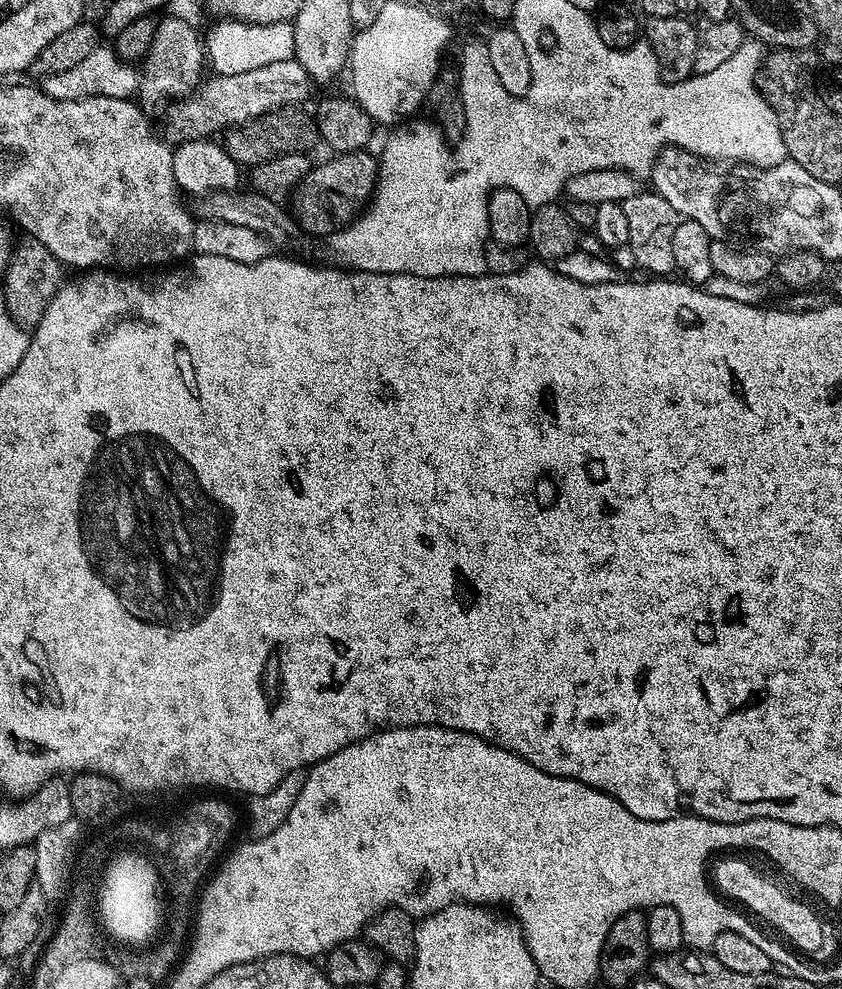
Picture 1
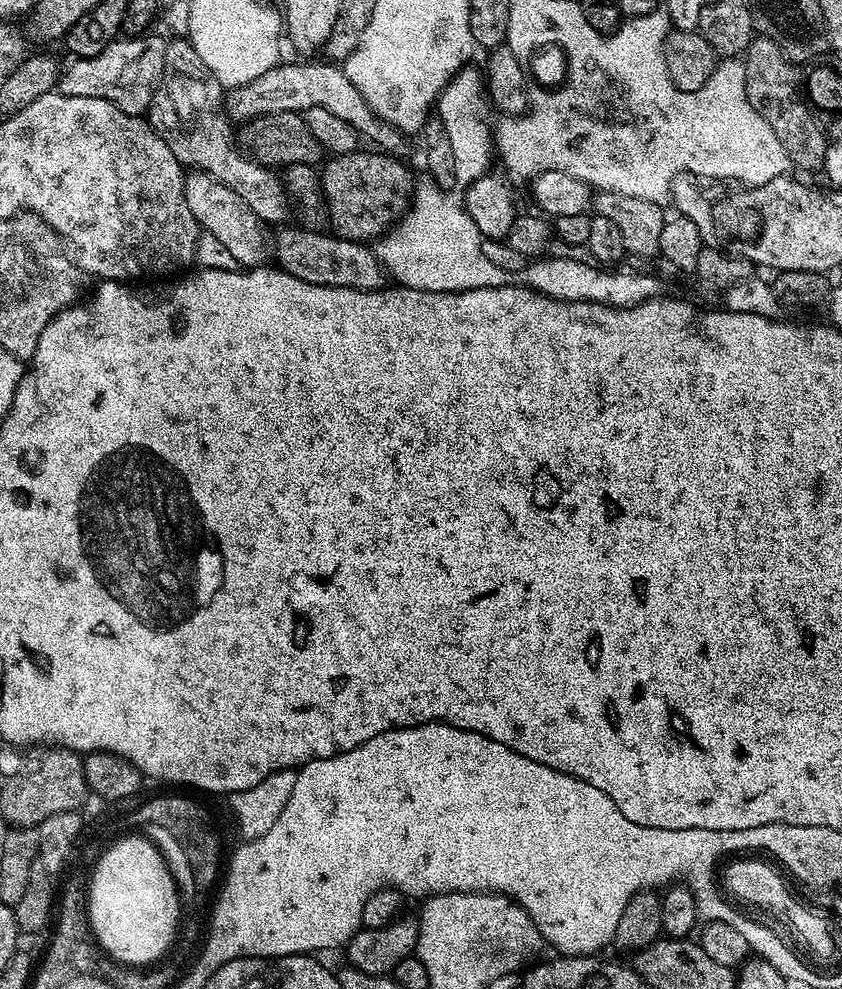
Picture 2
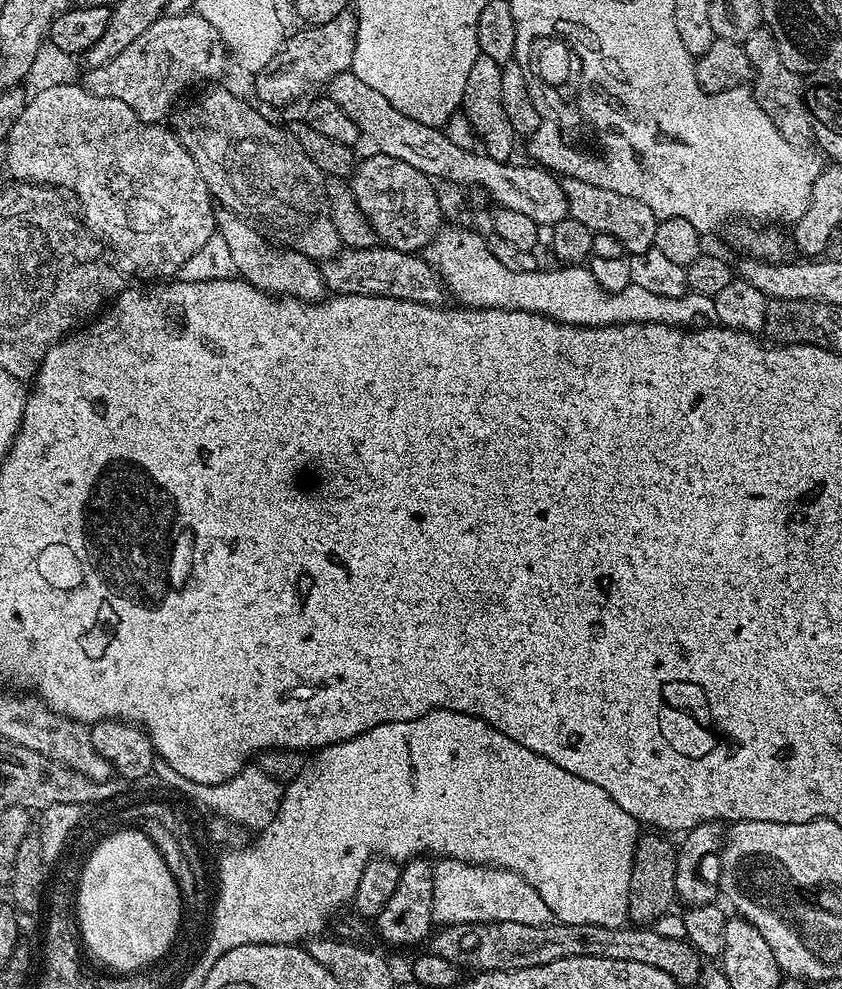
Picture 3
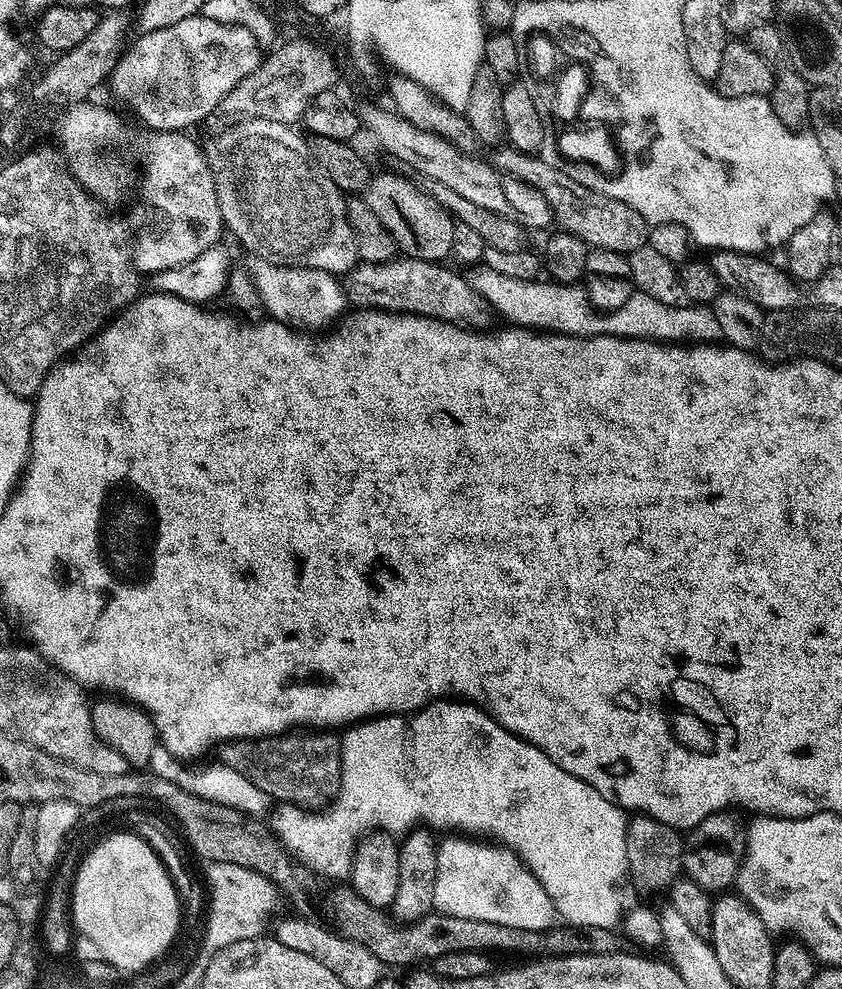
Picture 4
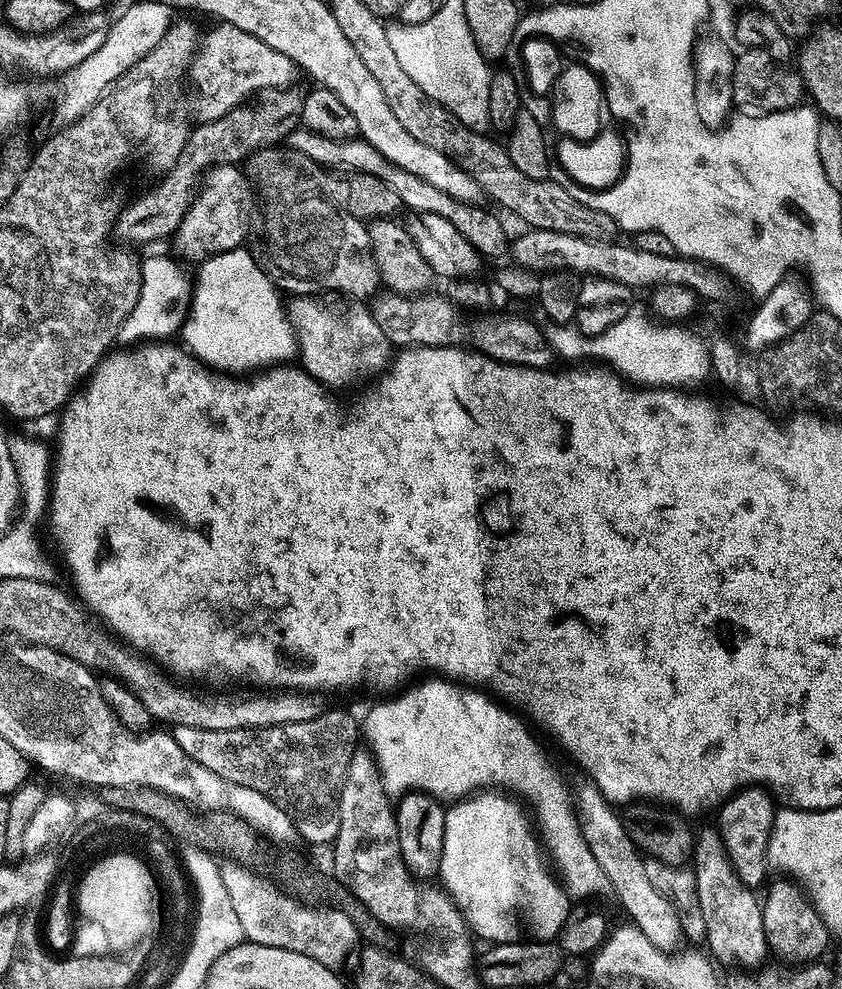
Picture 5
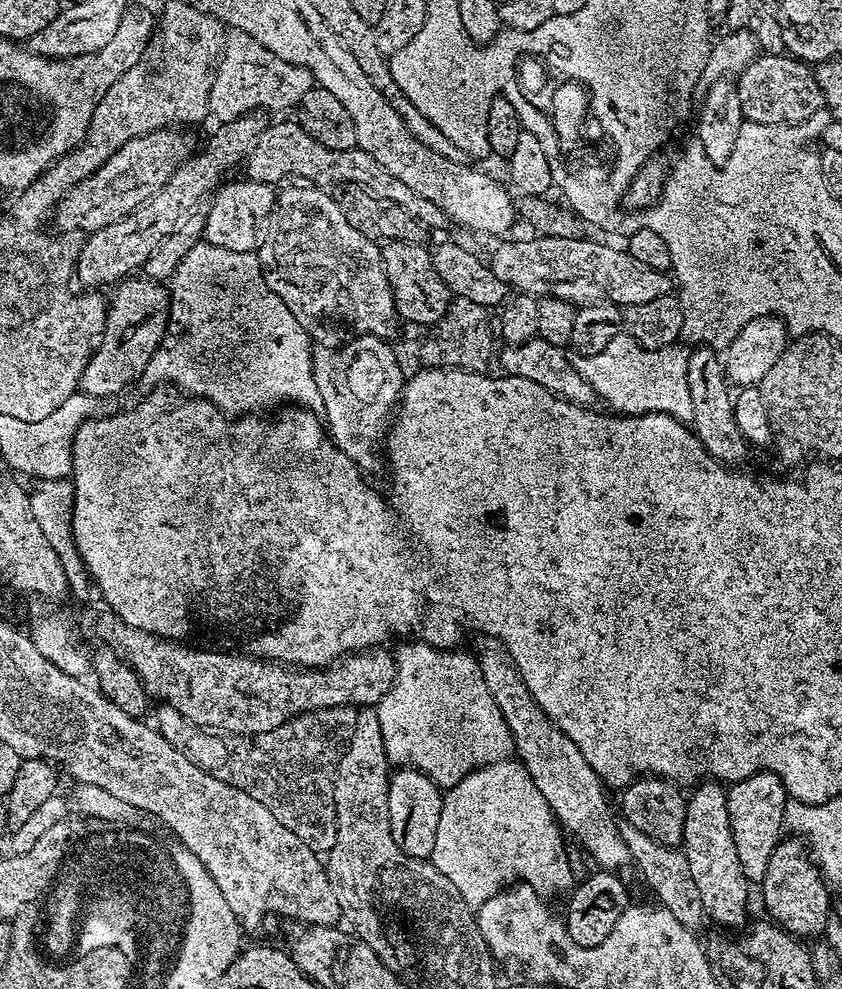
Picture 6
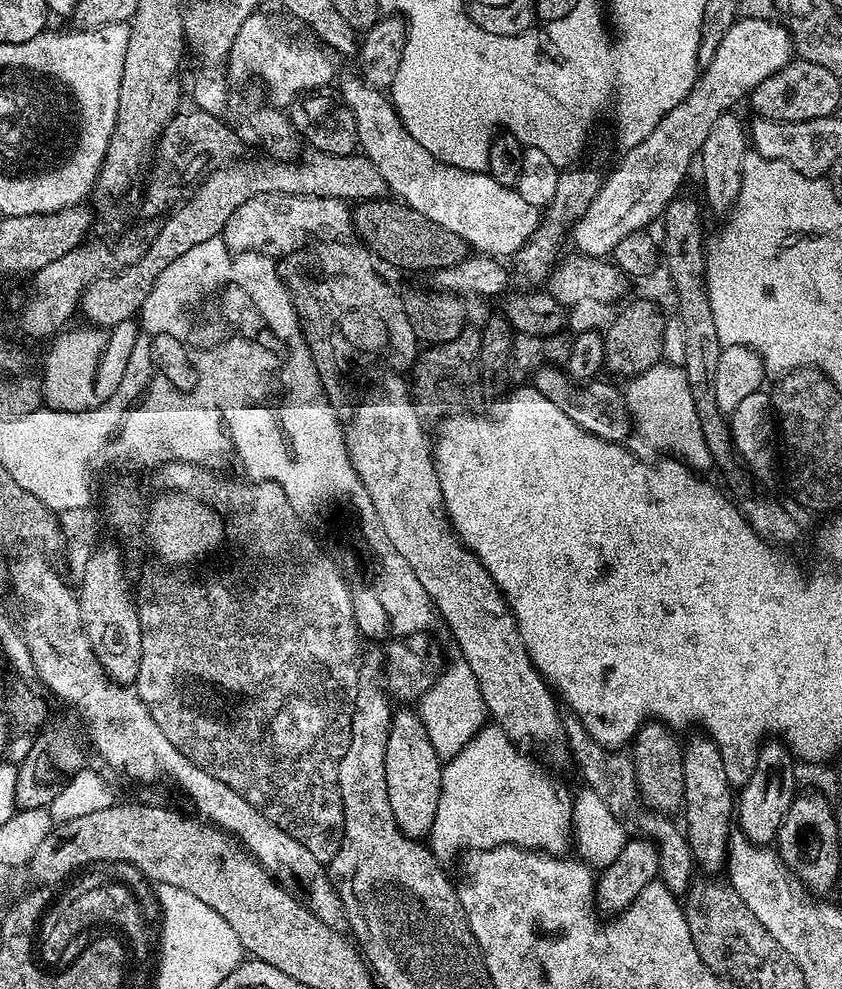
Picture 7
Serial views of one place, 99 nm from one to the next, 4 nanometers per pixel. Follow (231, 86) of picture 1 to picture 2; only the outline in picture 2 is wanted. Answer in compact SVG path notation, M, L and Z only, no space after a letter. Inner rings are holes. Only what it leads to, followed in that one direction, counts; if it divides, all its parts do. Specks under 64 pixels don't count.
M282 62L278 67L266 70L266 74L262 74L262 78L254 78L254 82L244 84L231 93L231 115L237 121L240 119L241 122L247 122L255 120L258 116L273 116L279 112L303 114L312 108L325 108L336 112L343 121L350 122L359 134L365 139L370 138L378 143L375 145L381 149L388 152L397 151L396 148L402 139L401 133L372 111L372 107L366 102L366 98L358 90L358 86L354 86L354 82L350 82L350 78L339 63L327 63L288 64L288 62Z

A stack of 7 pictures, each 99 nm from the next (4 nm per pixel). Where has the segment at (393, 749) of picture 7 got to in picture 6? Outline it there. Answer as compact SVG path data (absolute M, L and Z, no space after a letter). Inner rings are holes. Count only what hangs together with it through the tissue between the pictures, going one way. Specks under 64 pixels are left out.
M404 766L396 771L391 773L388 785L392 833L407 856L428 860L434 854L434 846L438 842L438 822L442 822L445 793L441 785L417 768Z

